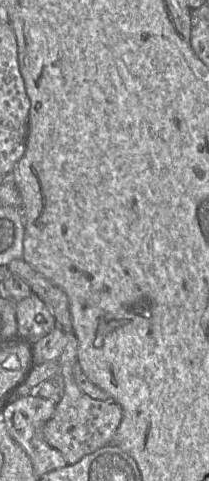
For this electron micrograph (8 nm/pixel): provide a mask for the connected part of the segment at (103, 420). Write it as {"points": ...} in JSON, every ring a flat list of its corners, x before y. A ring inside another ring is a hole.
{"points":[[74,332,66,333,66,345,59,357,60,374,64,380,64,394,56,404,52,418,42,428,42,439,58,450,73,465,84,456,112,443,123,417,122,408,115,402,93,399,77,386,73,366,77,361,77,338]]}

